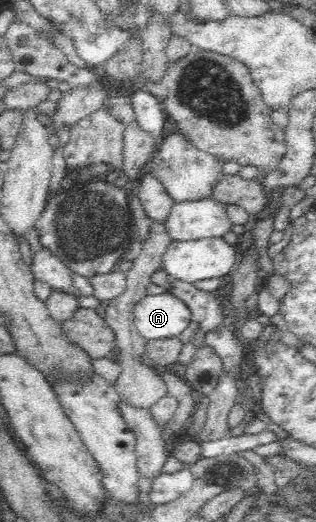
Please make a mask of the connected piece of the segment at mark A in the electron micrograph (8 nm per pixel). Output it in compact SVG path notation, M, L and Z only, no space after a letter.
M168 291L147 295L133 311L135 329L147 341L179 338L192 322L189 307Z

